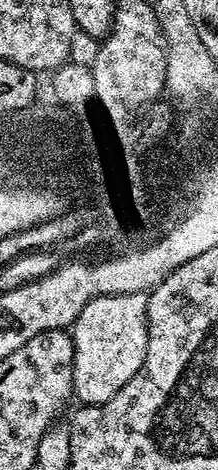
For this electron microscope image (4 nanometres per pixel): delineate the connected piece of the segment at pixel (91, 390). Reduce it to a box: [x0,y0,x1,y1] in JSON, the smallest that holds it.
[70,291,148,405]

